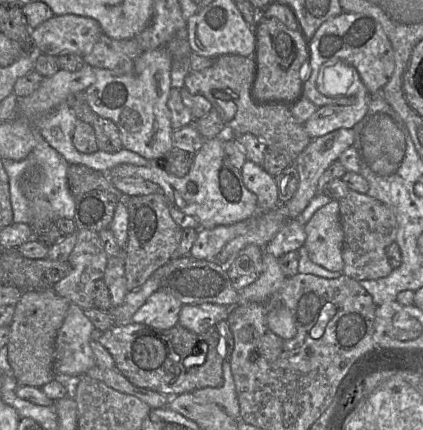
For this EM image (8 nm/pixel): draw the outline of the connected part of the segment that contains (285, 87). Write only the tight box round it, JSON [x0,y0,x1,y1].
[251,18,309,105]

